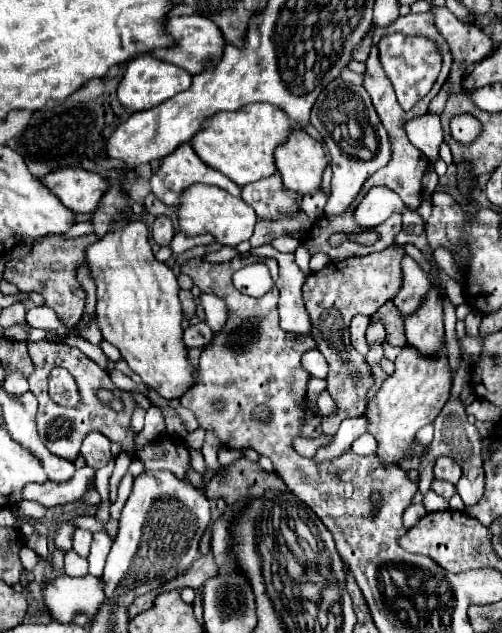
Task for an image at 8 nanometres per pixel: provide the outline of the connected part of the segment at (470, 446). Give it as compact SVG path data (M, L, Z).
M450 399L446 403L446 407L440 411L440 415L434 421L434 429L436 429L436 433L434 433L434 441L430 445L428 457L420 465L420 475L422 475L422 479L418 483L420 493L426 495L426 491L428 491L428 485L432 481L432 465L434 465L436 457L448 455L448 457L456 459L462 467L462 479L458 481L458 493L464 499L464 505L474 505L480 499L480 495L484 493L484 469L482 469L482 455L480 455L482 439L480 439L478 429L468 423L460 399Z

